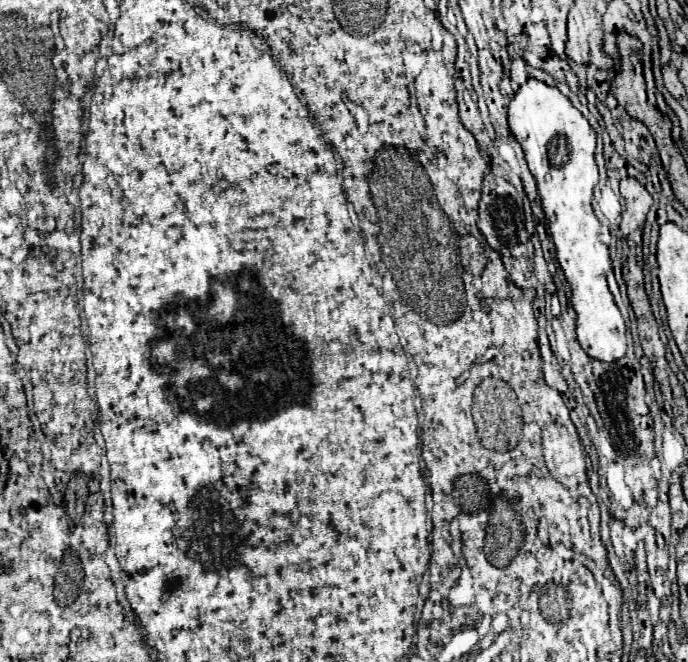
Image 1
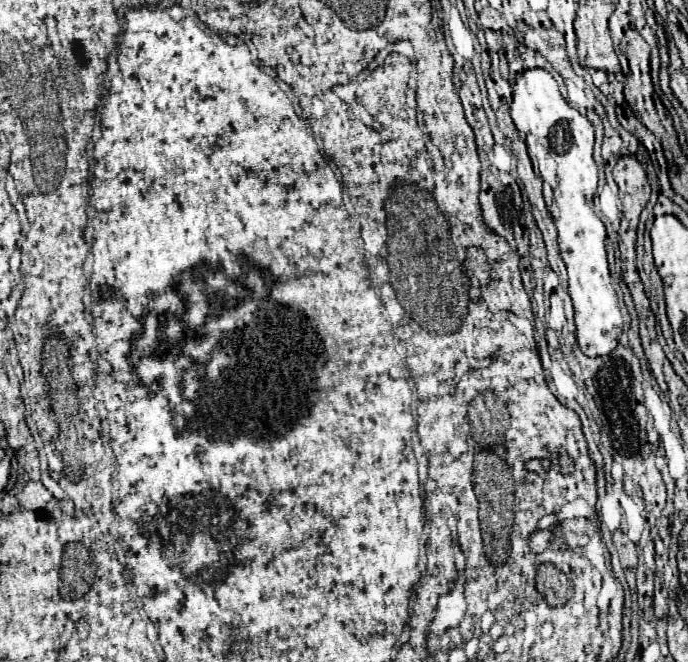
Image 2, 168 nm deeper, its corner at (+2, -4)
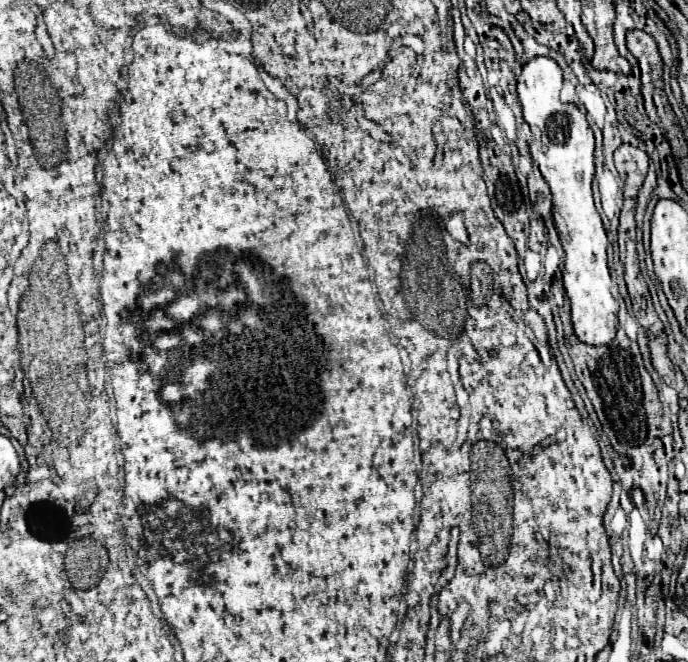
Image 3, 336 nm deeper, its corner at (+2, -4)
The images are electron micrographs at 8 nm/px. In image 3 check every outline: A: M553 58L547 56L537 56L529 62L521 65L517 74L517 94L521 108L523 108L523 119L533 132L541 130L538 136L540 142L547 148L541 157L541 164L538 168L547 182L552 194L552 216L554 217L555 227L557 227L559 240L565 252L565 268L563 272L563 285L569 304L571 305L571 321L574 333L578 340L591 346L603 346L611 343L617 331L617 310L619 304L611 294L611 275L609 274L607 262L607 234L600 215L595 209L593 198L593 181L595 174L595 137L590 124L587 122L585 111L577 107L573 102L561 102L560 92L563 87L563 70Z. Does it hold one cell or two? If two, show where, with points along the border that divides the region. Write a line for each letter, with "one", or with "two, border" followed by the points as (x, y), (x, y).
A: one

